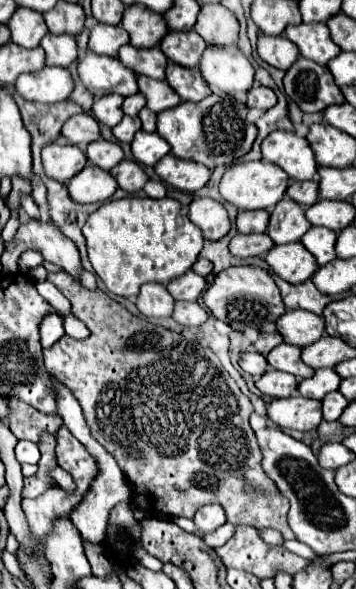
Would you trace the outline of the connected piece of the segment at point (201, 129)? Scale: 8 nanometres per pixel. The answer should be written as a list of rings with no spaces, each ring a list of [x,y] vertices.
[[[210,95],[200,103],[182,101],[178,107],[158,113],[156,133],[168,141],[172,155],[180,159],[190,159],[214,169],[216,165],[230,165],[252,149],[258,135],[254,123],[246,121],[248,107],[230,95]]]

